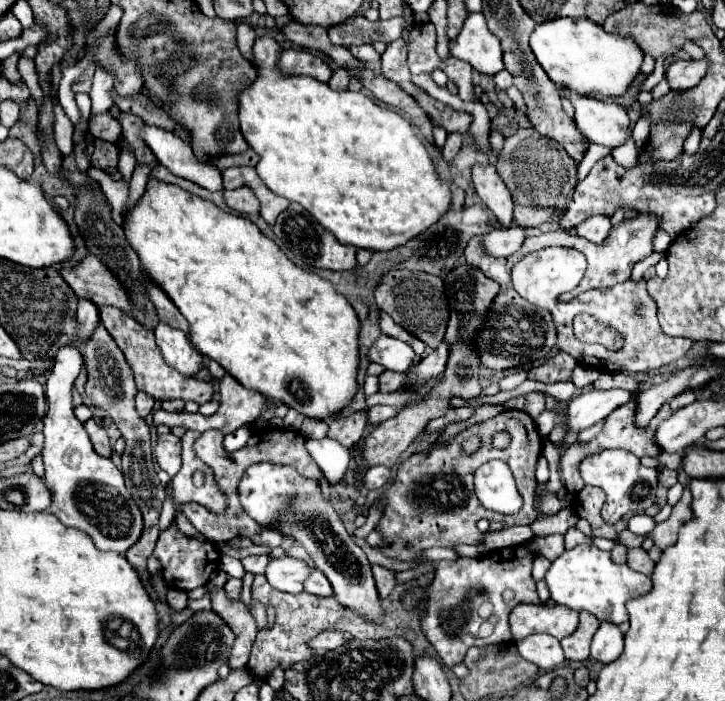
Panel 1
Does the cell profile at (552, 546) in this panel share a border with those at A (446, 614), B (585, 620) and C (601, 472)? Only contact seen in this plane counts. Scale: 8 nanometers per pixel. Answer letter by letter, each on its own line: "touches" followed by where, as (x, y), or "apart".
A: touches (531, 548)
B: apart
C: apart

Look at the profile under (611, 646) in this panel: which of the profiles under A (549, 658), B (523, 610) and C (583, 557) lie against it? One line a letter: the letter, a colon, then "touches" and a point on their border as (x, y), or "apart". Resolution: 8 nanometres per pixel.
A: apart
B: apart
C: touches (610, 621)

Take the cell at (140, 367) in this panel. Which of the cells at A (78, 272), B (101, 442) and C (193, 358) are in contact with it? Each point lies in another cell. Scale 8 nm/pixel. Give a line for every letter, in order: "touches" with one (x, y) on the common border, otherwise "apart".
A: touches (115, 307)
B: apart
C: touches (165, 361)

